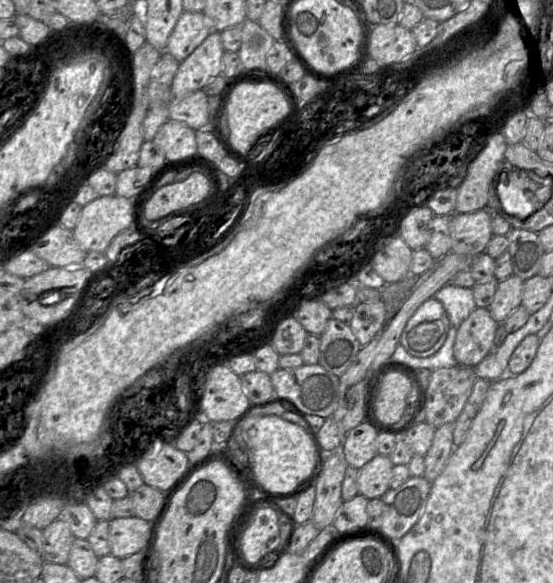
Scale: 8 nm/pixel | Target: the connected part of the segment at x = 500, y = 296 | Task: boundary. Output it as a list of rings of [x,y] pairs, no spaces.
[[[514,274],[498,281],[492,303],[488,308],[498,323],[503,323],[521,305],[523,285],[524,281]]]

